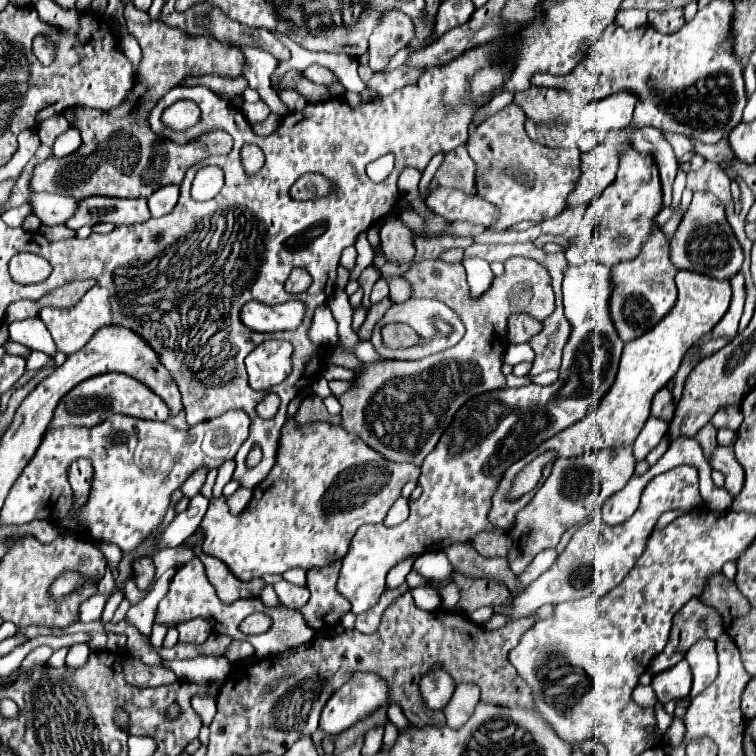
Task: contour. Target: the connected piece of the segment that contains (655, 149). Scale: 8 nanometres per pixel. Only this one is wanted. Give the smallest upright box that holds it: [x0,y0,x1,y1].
[629,128,679,208]

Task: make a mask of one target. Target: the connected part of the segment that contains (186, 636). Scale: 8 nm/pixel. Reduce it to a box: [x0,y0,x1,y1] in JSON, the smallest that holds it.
[177,618,211,644]

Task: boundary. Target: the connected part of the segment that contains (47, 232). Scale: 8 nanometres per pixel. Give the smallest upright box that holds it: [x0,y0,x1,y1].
[39,224,75,240]

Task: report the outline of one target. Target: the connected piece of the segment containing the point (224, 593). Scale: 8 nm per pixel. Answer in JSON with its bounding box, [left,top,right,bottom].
[192,543,265,604]

